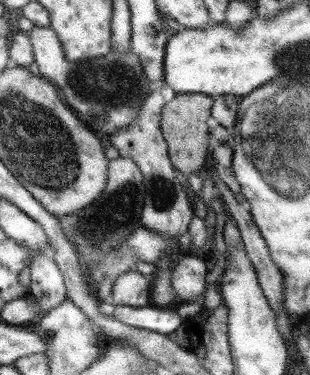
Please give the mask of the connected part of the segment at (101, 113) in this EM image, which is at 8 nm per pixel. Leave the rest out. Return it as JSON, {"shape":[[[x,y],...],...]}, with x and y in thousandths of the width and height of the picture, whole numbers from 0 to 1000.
{"shape":[[[110,69],[87,93],[126,203],[184,235],[194,264],[235,296],[252,323],[303,355],[355,363],[387,341],[413,339],[448,307],[455,272],[497,237],[426,136],[390,149],[355,128],[339,147],[226,165],[206,149],[181,88],[158,69]]]}

